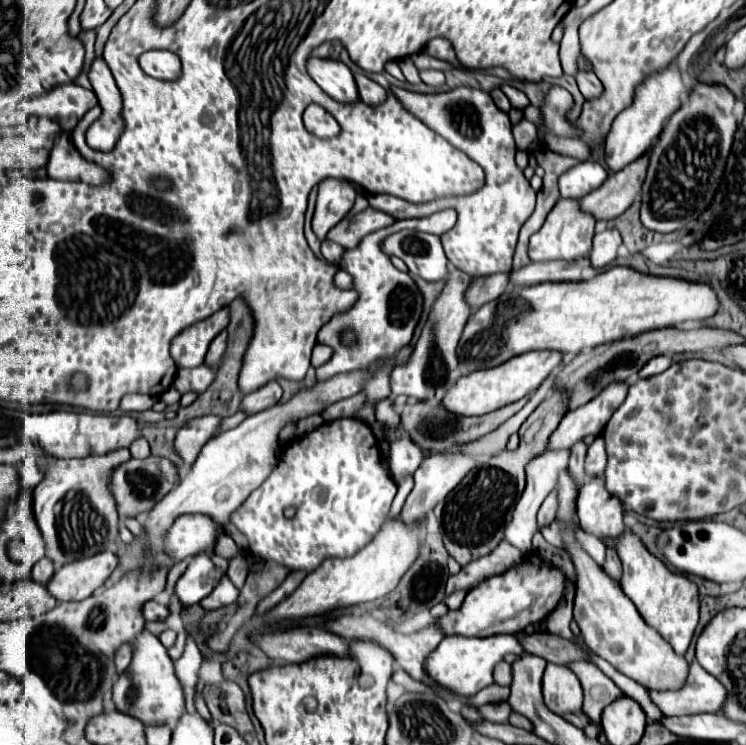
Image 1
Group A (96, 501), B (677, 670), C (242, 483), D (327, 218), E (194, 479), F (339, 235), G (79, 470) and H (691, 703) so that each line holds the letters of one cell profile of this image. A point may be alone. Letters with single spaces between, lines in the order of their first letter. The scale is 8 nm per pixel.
A G
B
C E
D
F
H

